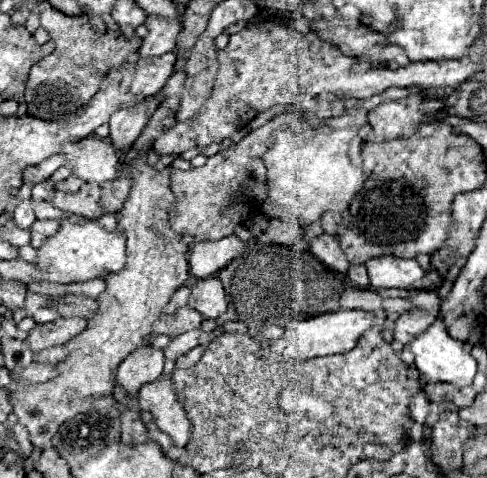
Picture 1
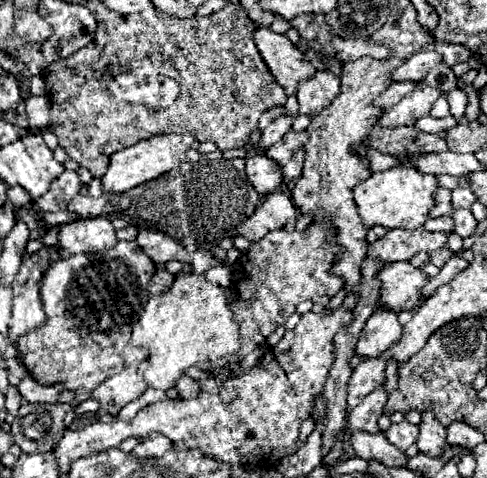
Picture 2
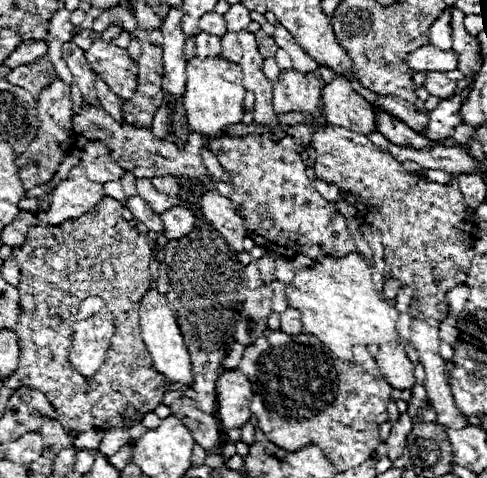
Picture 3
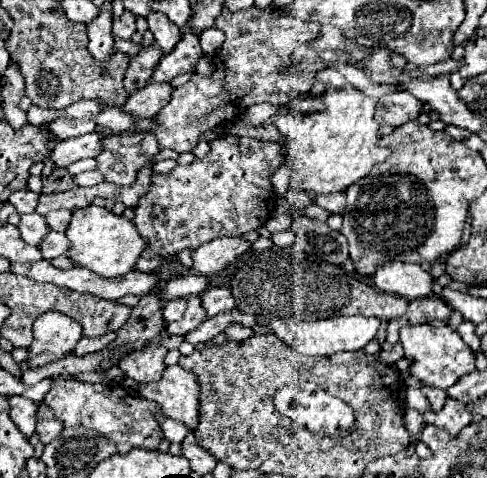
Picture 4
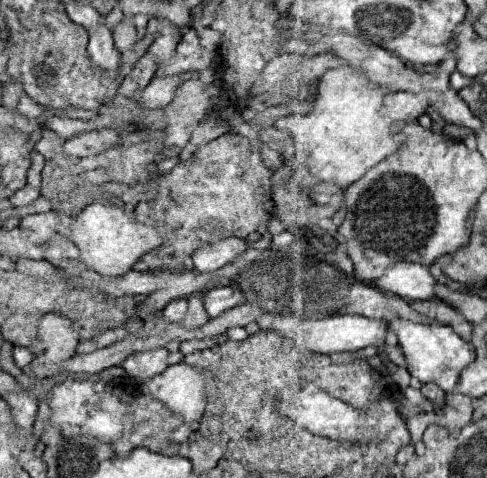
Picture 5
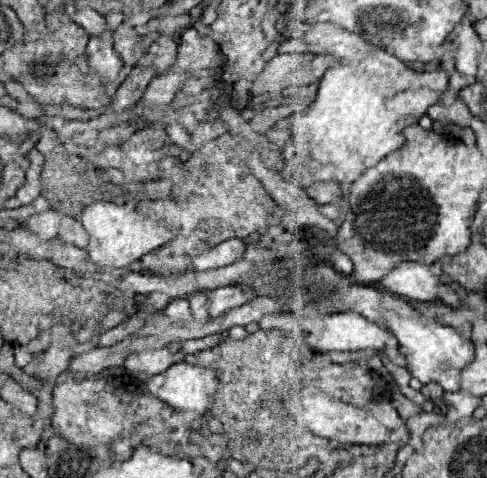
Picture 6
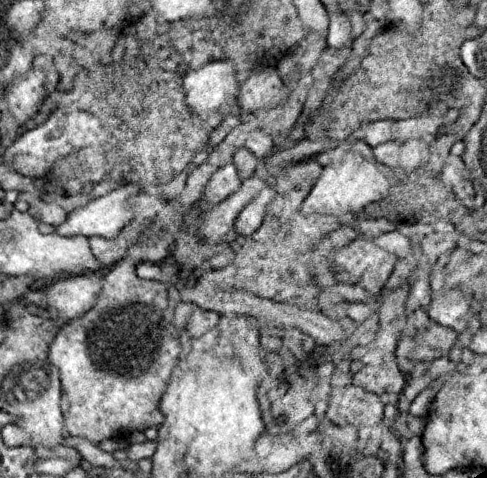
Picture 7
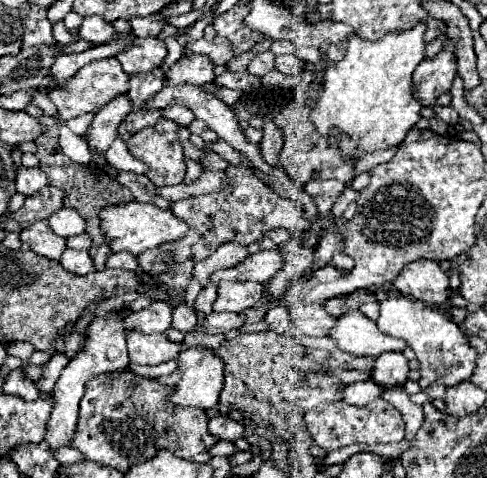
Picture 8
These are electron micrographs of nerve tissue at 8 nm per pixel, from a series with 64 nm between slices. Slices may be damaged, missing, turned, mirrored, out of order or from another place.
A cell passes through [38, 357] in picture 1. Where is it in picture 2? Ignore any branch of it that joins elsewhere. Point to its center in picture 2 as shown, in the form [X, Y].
[392, 95]

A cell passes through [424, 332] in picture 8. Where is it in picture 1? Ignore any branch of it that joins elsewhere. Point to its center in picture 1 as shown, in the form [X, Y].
[438, 358]

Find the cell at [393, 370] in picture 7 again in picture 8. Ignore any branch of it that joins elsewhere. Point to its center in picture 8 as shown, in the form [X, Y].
[221, 50]

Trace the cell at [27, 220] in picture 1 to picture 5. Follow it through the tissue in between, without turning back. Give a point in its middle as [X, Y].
[26, 196]

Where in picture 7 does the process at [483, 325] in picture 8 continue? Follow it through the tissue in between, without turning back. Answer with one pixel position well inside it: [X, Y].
[10, 289]

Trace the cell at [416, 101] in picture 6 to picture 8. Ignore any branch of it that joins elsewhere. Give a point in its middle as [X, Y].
[435, 76]

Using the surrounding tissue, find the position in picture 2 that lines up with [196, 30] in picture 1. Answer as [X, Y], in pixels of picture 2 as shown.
[332, 434]

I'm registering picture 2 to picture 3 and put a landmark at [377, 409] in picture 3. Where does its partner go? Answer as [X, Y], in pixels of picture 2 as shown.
[76, 377]

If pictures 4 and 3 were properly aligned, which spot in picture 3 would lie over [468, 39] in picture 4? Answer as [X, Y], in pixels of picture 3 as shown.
[481, 424]

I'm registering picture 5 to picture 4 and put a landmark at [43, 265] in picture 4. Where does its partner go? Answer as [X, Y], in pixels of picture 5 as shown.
[43, 265]

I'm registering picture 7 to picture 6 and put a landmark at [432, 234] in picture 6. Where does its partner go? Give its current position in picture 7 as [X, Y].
[86, 343]

